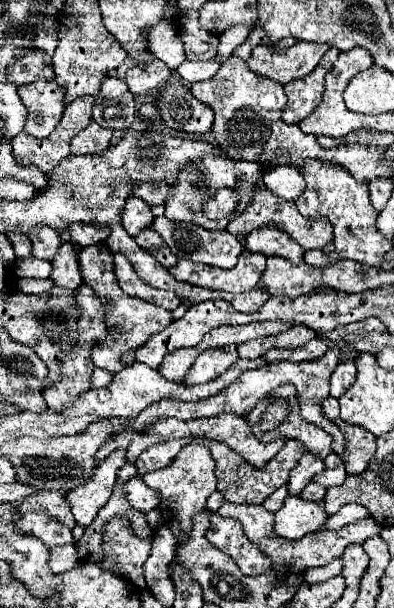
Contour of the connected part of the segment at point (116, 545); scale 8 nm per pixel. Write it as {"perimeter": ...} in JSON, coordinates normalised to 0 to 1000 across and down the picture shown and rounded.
{"perimeter":[[[284,852],[264,865],[259,882],[259,938],[305,941],[315,951],[340,957],[350,967],[371,967],[365,924],[381,914],[386,891],[355,888],[335,878],[325,852]]]}

